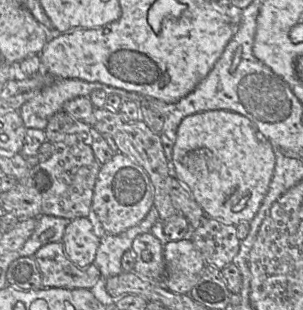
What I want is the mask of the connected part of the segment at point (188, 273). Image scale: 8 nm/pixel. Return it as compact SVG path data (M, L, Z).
M190 239L164 245L166 287L177 294L189 294L198 283L205 261Z

